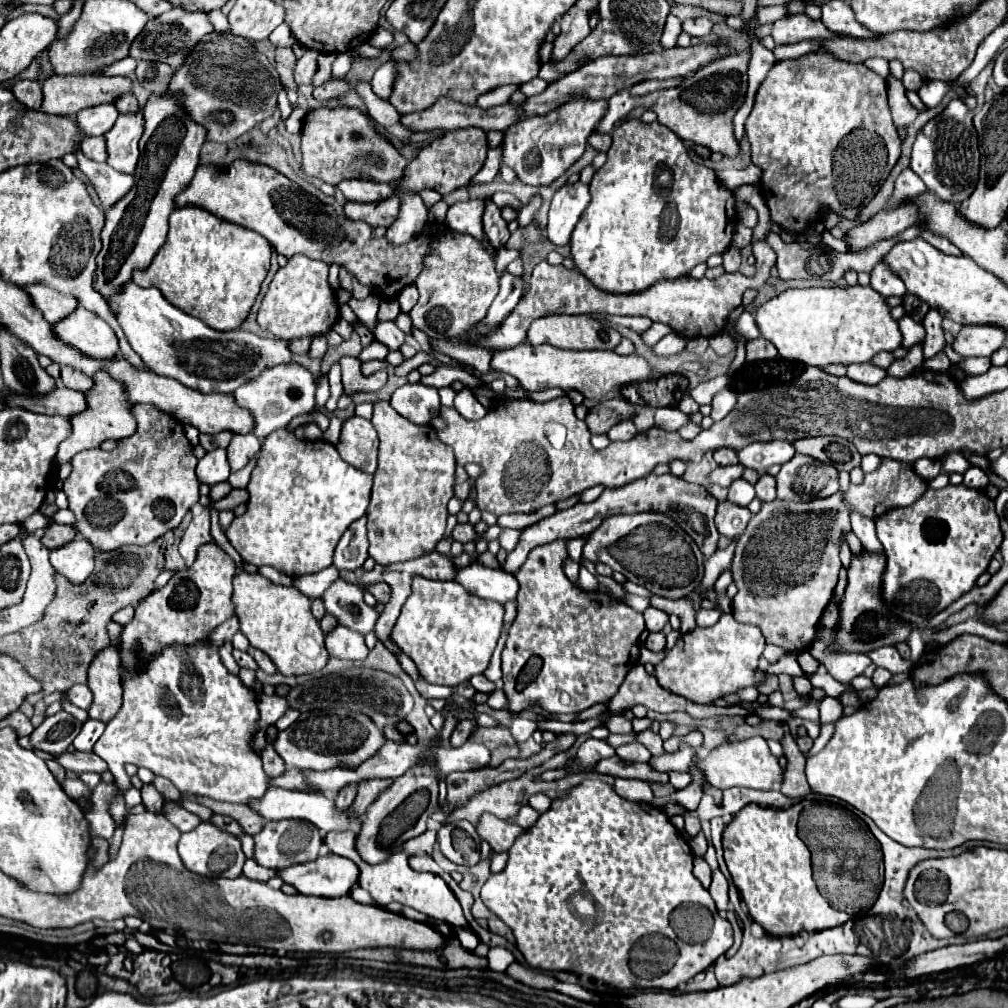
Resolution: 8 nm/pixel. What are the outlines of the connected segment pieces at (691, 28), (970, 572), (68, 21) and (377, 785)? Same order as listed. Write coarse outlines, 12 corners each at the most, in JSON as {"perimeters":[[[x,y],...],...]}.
{"perimeters":[[[706,17],[686,19],[682,29],[692,37],[704,37],[712,29]],[[928,489],[878,517],[884,597],[922,627],[1002,545],[994,501]],[[82,1],[58,19],[58,37],[66,37],[82,13]],[[362,781],[350,805],[350,817],[360,817],[390,781]]]}

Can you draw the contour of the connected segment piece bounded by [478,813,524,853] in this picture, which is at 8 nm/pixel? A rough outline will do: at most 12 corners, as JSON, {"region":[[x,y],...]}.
{"region":[[482,815],[478,835],[496,853],[508,851],[522,827]]}

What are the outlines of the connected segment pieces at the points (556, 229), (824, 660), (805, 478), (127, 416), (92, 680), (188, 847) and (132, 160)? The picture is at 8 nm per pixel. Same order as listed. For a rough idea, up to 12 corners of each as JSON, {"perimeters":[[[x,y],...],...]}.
{"perimeters":[[[566,183],[554,193],[548,239],[566,245],[588,203],[588,185]],[[814,641],[810,655],[826,673],[850,683],[872,663],[862,653],[836,653]],[[794,455],[776,475],[784,501],[824,499],[838,471]],[[94,373],[86,411],[70,419],[60,455],[136,431],[120,381]],[[118,647],[90,665],[92,719],[110,721],[122,705]],[[208,821],[182,833],[186,869],[240,877],[240,841]],[[142,111],[120,113],[106,133],[106,163],[132,175],[140,157]]]}

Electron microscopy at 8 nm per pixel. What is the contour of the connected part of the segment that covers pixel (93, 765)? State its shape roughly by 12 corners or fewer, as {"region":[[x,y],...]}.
{"region":[[62,753],[56,761],[74,773],[104,773],[108,765],[96,753]]}

